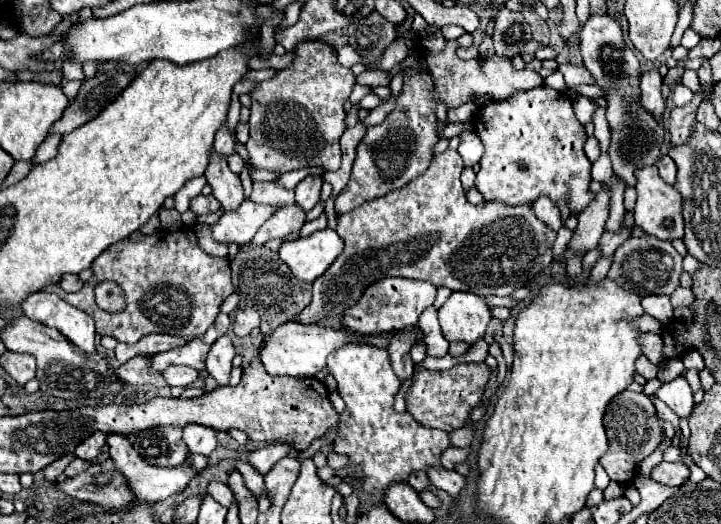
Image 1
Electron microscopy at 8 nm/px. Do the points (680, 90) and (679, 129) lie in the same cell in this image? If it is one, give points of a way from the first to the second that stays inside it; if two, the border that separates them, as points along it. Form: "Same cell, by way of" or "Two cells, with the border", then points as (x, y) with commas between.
Two cells, with the border (676, 107), (682, 108), (684, 106), (687, 106), (693, 99), (694, 94)

